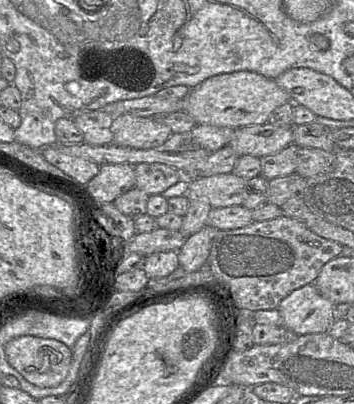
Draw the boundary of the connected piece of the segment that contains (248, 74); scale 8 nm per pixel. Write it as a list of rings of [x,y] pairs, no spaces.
[[[238,71],[212,76],[191,89],[184,99],[184,109],[197,124],[237,129],[268,122],[271,113],[290,101],[290,97],[274,79],[251,71]]]

